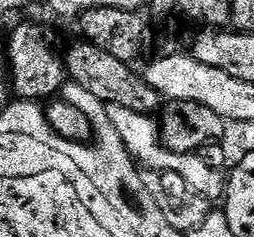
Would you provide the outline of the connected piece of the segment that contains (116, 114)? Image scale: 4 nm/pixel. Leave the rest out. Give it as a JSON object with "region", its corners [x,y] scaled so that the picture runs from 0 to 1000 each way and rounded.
{"region":[[[421,439],[429,511],[476,561],[476,595],[492,595],[492,629],[508,629],[516,667],[535,692],[559,696],[583,722],[677,722],[713,747],[776,814],[835,848],[874,844],[886,823],[886,738],[858,705],[807,696],[783,650],[732,654],[728,646],[681,646],[626,586],[626,527],[598,489],[524,477],[524,460],[492,460],[480,443]]]}

